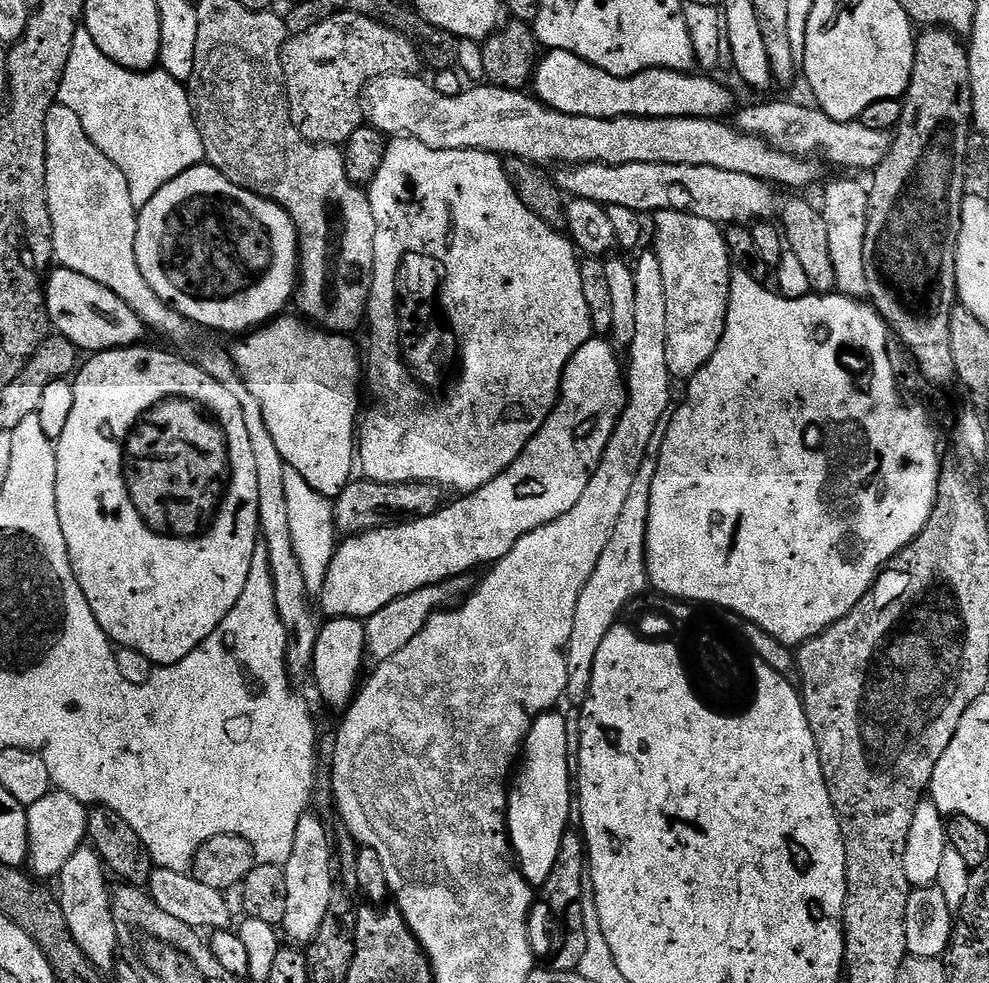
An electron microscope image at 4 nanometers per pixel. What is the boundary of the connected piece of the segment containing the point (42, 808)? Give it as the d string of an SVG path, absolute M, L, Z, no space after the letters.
M53 790L46 794L46 798L27 805L27 810L31 875L36 878L59 877L62 866L66 866L66 862L70 862L74 853L85 847L88 840L89 805L78 802L78 798L70 794Z

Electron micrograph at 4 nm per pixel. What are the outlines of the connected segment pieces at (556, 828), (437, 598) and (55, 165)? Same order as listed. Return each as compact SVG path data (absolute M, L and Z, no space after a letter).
M560 710L543 712L533 722L524 740L522 759L518 764L518 771L510 784L508 794L508 837L512 840L512 851L516 853L516 859L520 869L528 883L533 886L543 886L546 878L550 878L550 872L554 870L554 864L558 862L558 850L562 850L562 838L569 831L568 819L574 816L574 779L569 771L567 761L567 718Z
M471 575L451 576L450 579L444 580L441 584L431 584L422 590L414 590L414 594L406 594L390 606L382 606L378 614L369 616L364 629L366 630L366 646L368 647L367 655L373 656L373 661L389 660L402 650L426 626L426 622L441 610L455 608L468 599L474 588L474 580Z
M61 106L51 108L46 118L46 186L48 187L48 209L52 219L52 251L55 263L61 269L69 268L78 274L86 274L86 278L94 278L94 282L102 282L106 290L114 290L138 318L142 318L147 329L161 332L164 336L188 336L194 331L193 325L180 312L169 308L154 290L150 290L150 282L142 278L142 270L138 270L136 257L136 218L138 210L134 202L130 202L130 186L126 186L126 178L83 129L73 110Z

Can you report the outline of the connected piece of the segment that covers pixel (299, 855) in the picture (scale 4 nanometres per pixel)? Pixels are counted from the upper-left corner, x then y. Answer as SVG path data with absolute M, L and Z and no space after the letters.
M306 814L298 822L298 830L296 831L296 834L294 836L294 850L290 852L290 858L282 866L284 869L284 873L286 874L286 918L284 919L284 923L282 925L282 932L285 937L287 937L286 935L288 935L289 938L292 939L289 941L295 942L300 946L307 946L312 943L312 939L316 937L316 935L318 934L318 930L322 926L322 920L326 918L326 910L330 910L332 895L334 895L334 893L338 891L338 880L334 875L334 844L330 839L330 828L328 830L327 826L324 825L318 817L312 815L313 814Z

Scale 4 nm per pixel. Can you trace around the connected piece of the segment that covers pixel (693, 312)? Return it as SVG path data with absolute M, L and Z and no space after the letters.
M657 212L654 220L654 251L658 262L662 262L662 279L666 285L666 366L673 378L691 378L695 372L702 370L702 366L706 366L706 362L710 362L714 350L718 350L718 342L726 326L734 265L728 255L728 243L724 240L721 225L685 212Z

